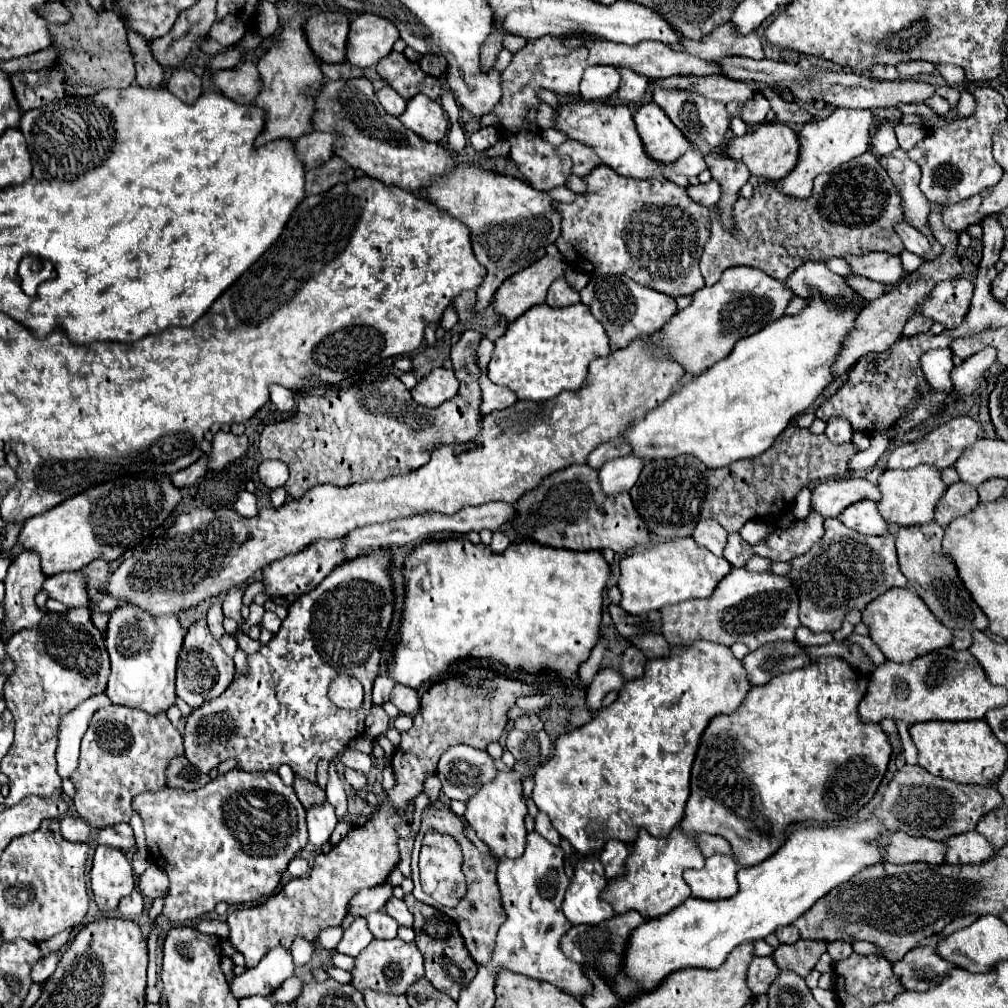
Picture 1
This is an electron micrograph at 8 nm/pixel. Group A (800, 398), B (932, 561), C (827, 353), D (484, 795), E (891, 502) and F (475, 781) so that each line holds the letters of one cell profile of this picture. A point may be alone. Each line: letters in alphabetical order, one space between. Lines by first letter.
A C
B
D
E
F

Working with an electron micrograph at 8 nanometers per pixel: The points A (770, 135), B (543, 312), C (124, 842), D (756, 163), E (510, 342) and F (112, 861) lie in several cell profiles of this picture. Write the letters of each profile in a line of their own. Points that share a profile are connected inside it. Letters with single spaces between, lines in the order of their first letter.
A D
B E
C
F

